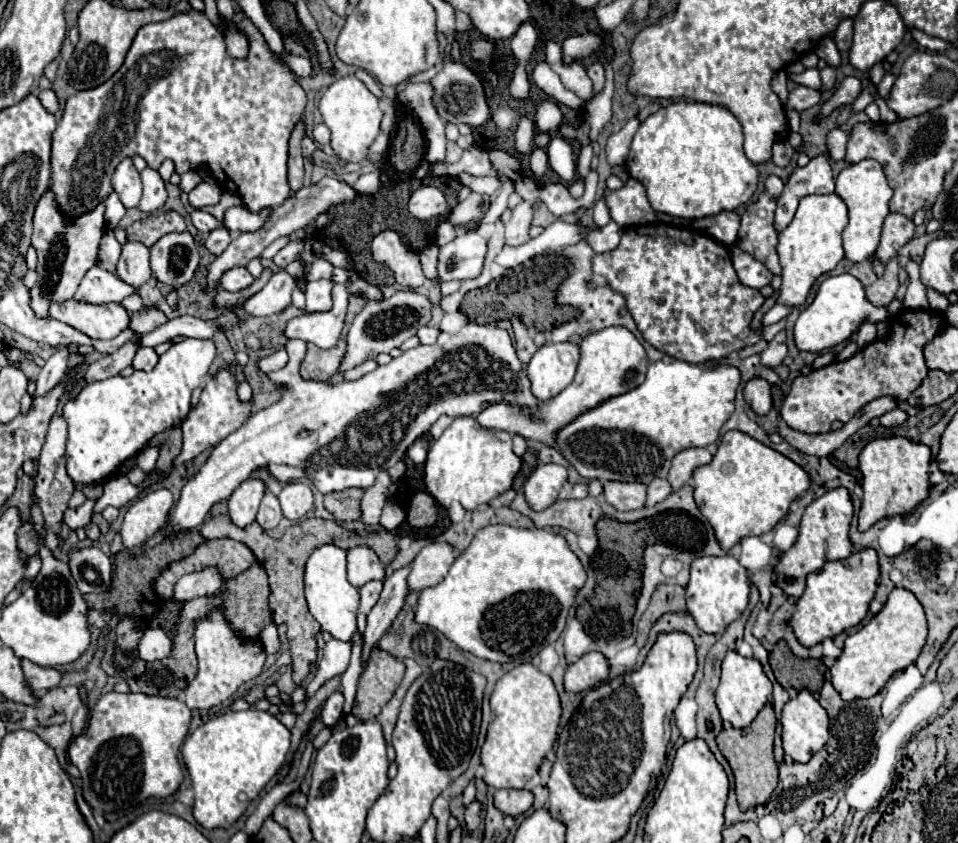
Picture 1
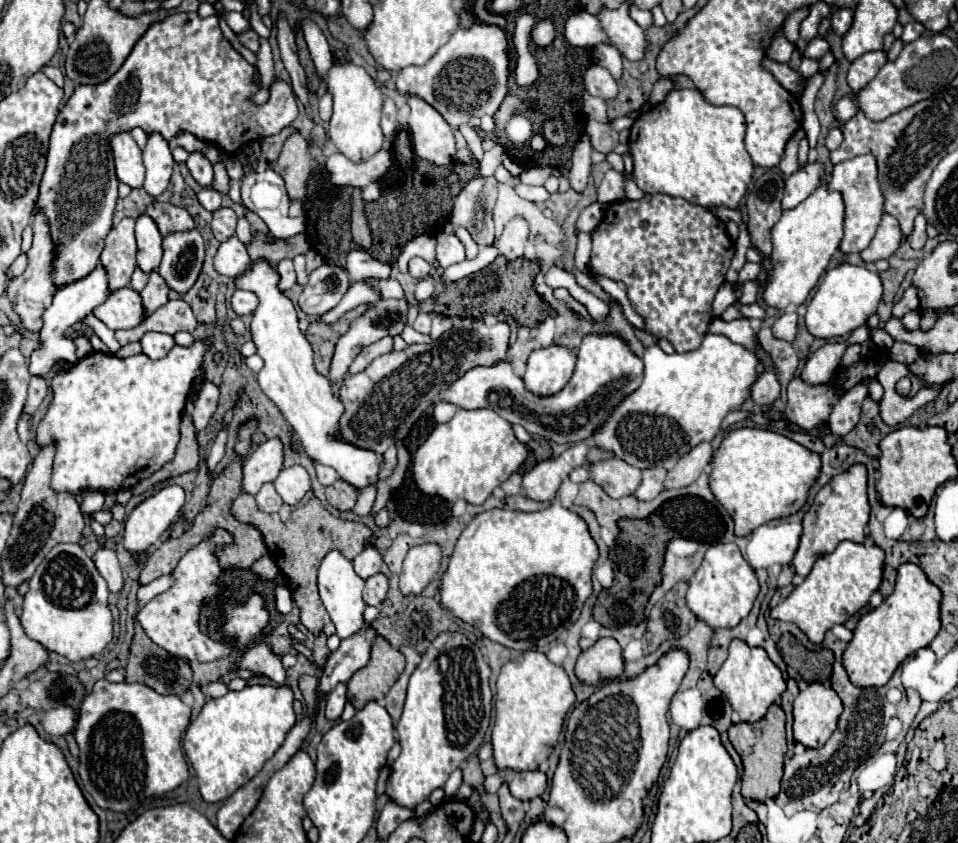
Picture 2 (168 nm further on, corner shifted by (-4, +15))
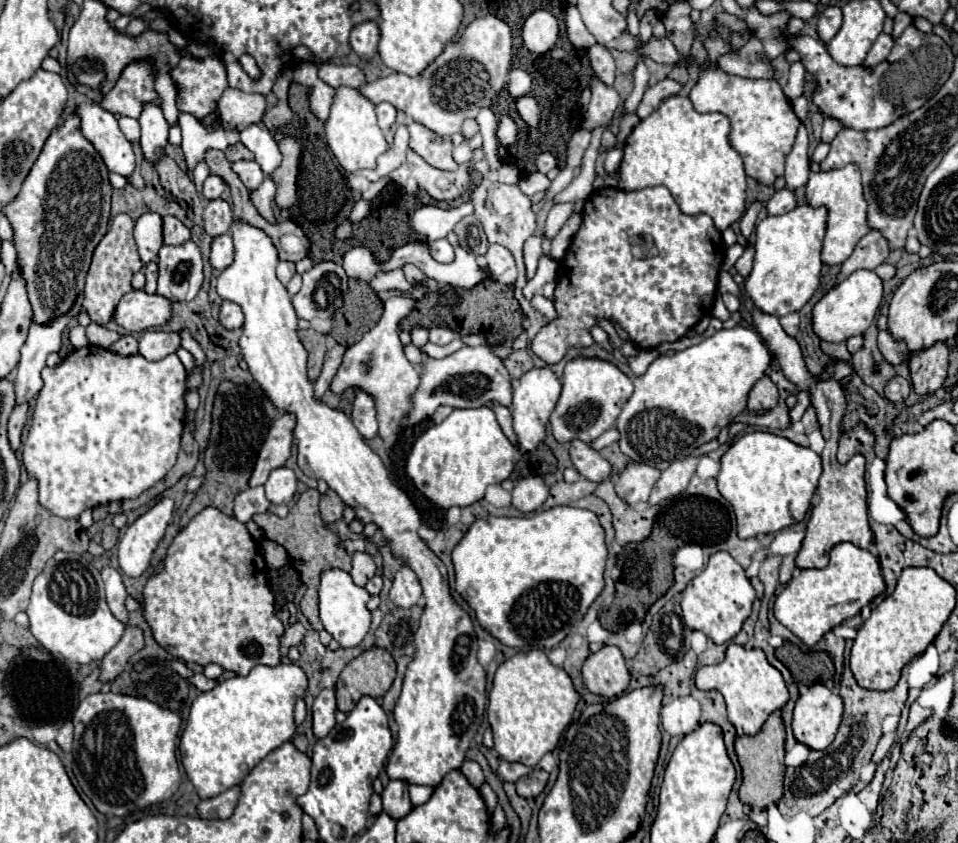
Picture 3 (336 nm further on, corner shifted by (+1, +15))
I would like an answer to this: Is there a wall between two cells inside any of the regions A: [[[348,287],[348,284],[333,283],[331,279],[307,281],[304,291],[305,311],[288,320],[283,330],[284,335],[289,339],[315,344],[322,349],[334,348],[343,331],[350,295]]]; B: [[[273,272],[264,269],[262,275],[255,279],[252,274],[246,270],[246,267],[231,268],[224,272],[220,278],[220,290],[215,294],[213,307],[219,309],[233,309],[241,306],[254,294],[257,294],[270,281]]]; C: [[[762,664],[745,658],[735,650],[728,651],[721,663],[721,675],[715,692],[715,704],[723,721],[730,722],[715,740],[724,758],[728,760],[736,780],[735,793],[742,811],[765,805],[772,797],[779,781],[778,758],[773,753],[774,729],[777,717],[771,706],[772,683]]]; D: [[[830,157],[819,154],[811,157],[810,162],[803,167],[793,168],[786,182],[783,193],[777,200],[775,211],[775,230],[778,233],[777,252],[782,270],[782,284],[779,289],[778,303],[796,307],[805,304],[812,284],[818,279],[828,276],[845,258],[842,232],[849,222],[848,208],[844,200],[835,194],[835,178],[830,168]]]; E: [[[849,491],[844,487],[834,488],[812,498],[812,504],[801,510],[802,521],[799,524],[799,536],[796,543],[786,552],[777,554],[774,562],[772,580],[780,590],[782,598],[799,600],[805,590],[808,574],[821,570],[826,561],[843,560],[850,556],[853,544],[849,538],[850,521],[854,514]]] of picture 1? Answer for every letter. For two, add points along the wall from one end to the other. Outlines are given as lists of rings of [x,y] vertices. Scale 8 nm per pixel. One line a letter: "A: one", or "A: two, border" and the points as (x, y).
A: two, border (333, 283), (330, 291), (331, 307), (327, 310), (304, 312)
B: two, border (254, 278), (252, 283), (237, 291), (221, 291)
C: two, border (769, 703), (756, 714), (747, 726), (731, 726)
D: two, border (834, 193), (804, 195), (799, 200), (789, 224), (778, 233)
E: one

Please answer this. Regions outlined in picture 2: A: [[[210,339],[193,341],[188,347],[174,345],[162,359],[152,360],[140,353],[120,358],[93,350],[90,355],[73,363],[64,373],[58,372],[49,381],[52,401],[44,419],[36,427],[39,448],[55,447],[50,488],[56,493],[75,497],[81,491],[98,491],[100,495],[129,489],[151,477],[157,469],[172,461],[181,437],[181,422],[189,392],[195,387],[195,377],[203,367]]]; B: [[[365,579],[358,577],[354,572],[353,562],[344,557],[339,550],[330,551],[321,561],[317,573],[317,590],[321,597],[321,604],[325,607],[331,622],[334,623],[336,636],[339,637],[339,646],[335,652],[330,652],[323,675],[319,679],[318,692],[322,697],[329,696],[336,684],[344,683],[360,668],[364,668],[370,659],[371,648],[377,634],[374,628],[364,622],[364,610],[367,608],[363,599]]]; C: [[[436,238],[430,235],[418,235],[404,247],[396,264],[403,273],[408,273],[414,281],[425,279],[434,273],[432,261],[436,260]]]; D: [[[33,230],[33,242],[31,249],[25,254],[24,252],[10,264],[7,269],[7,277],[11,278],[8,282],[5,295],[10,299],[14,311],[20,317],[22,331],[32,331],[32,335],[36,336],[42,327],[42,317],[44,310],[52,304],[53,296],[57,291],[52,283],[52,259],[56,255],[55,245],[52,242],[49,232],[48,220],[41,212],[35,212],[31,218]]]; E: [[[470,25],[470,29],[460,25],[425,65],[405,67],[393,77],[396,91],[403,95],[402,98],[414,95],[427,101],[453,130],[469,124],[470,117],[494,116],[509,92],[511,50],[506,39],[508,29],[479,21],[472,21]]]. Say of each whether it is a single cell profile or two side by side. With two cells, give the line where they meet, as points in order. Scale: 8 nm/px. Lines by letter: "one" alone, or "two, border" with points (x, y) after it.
A: one
B: two, border (366, 625), (353, 634), (340, 641)
C: two, border (431, 264), (416, 255), (407, 263), (409, 271)
D: two, border (25, 254), (25, 269), (17, 276), (11, 278)
E: one

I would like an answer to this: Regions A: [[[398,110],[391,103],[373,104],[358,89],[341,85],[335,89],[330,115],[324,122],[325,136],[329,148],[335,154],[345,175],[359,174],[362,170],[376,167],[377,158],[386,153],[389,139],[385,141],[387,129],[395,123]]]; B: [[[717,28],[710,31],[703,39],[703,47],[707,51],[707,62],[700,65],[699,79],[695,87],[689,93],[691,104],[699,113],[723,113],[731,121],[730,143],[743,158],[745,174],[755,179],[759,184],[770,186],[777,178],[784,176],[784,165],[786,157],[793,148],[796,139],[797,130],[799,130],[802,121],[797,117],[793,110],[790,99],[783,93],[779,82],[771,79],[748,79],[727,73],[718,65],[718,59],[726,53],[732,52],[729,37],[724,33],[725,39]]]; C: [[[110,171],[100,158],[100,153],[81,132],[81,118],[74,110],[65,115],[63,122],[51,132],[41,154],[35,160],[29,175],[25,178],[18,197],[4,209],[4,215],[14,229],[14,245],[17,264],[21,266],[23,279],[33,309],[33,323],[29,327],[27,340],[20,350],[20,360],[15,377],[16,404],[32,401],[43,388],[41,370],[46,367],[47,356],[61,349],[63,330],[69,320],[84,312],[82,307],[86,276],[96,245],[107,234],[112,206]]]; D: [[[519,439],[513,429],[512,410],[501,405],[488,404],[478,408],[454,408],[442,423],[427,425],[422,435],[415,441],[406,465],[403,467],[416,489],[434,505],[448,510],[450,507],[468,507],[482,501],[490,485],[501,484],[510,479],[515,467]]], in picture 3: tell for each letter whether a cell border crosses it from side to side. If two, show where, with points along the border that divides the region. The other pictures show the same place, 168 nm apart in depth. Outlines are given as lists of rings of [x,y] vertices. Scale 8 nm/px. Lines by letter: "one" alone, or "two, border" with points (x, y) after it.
A: two, border (376, 105), (375, 116), (377, 124), (385, 133)
B: one
C: two, border (82, 292), (74, 299), (65, 312), (46, 321), (33, 322)
D: two, border (486, 406), (494, 413), (502, 432), (517, 446)

